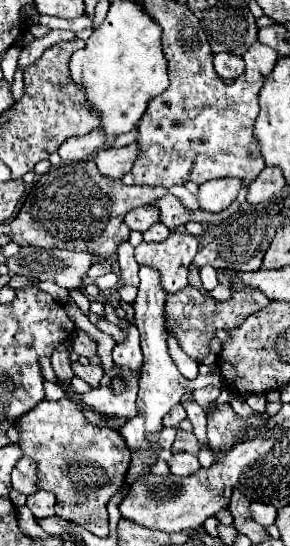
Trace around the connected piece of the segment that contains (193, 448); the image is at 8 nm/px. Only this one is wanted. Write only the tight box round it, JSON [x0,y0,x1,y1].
[171,430,201,454]

